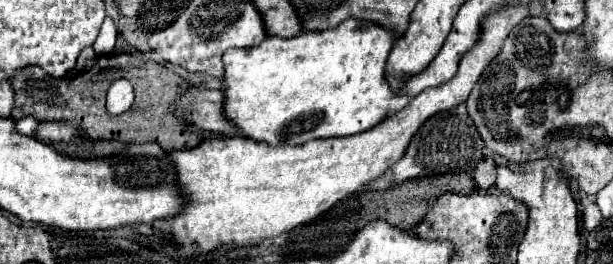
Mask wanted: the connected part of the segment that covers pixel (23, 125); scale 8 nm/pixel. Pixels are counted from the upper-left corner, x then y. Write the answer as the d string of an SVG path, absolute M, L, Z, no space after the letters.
M26 117L26 119L16 121L16 127L18 127L18 131L24 131L26 135L34 135L36 137L38 127L40 127L40 121L36 121L34 117Z

